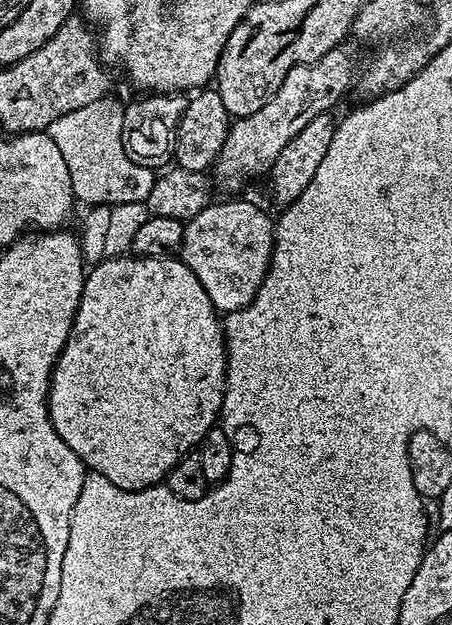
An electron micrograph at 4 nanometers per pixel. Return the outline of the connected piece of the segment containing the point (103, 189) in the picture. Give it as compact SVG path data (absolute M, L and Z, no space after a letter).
M107 97L100 101L92 101L92 105L84 105L84 109L72 109L72 113L64 113L64 117L56 117L48 128L52 141L56 141L64 162L68 164L68 174L72 177L72 189L75 200L85 205L115 205L114 203L145 204L148 193L152 193L152 185L156 178L153 167L136 165L132 157L124 149L122 126L126 108L122 101Z

